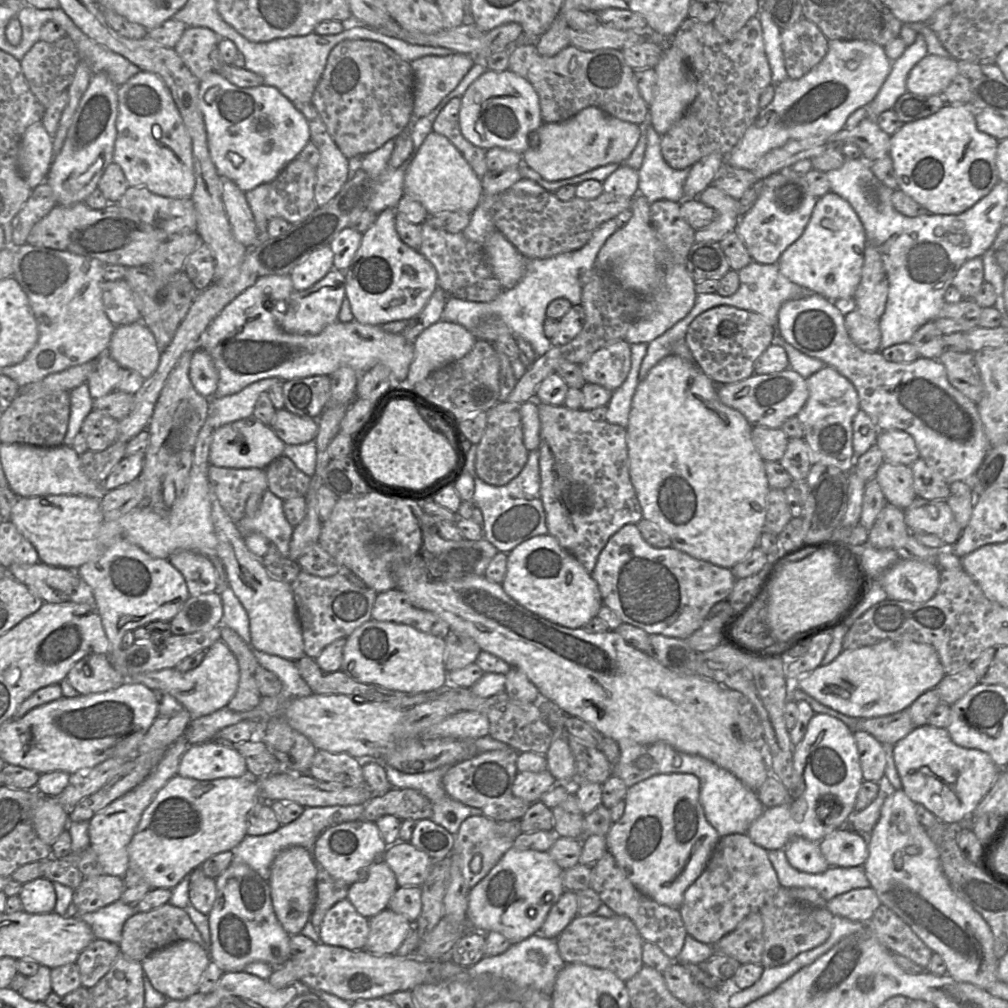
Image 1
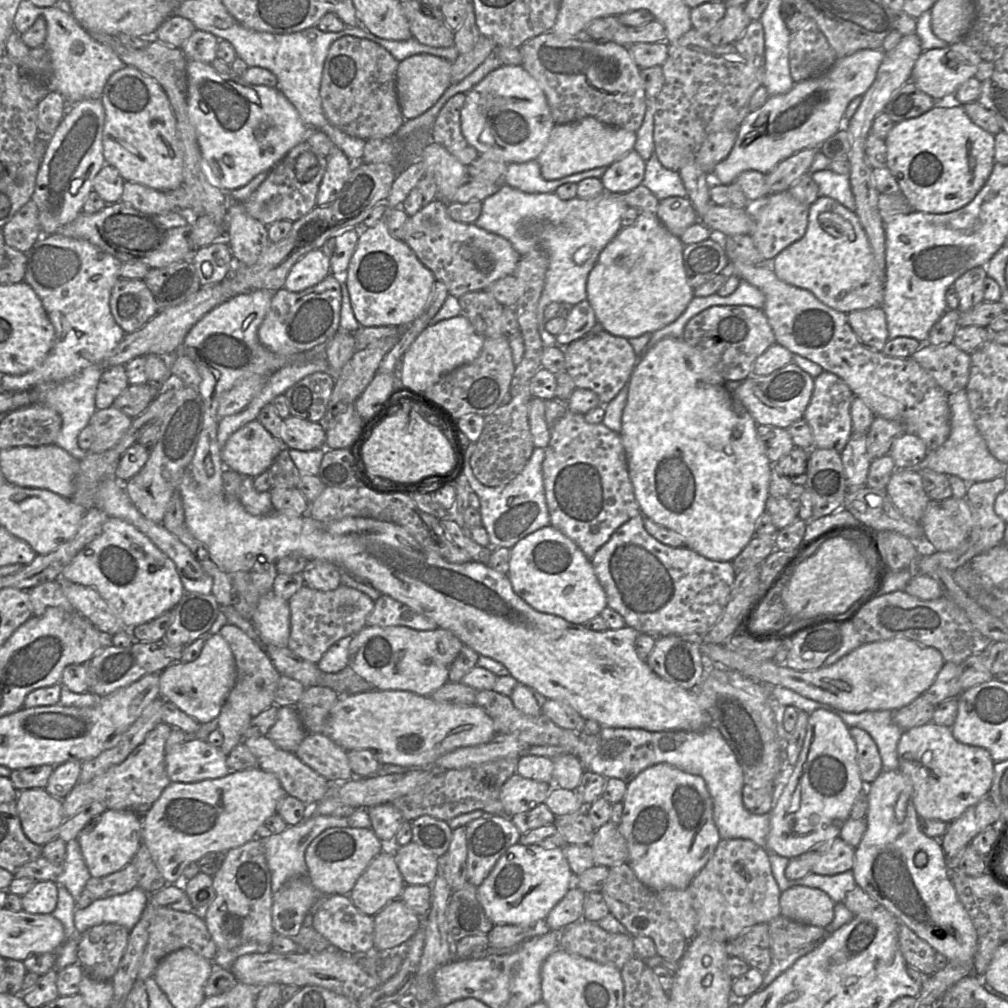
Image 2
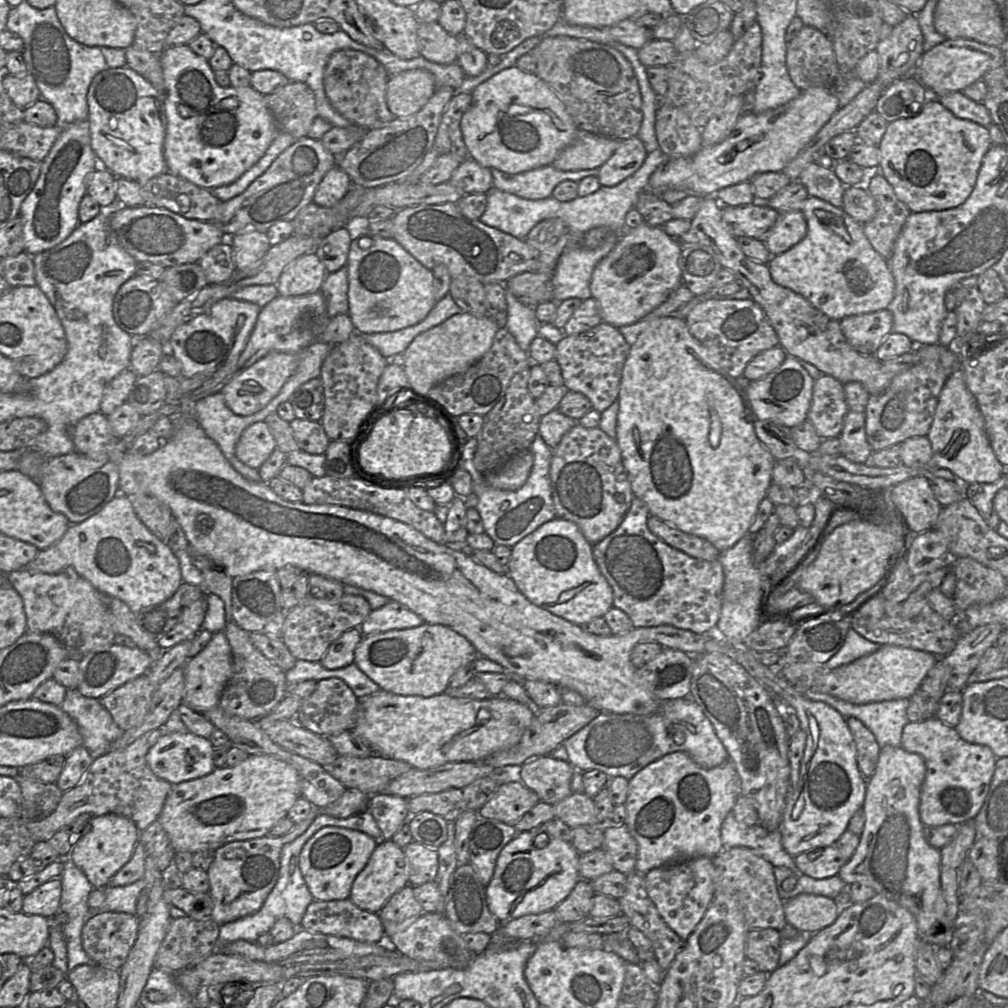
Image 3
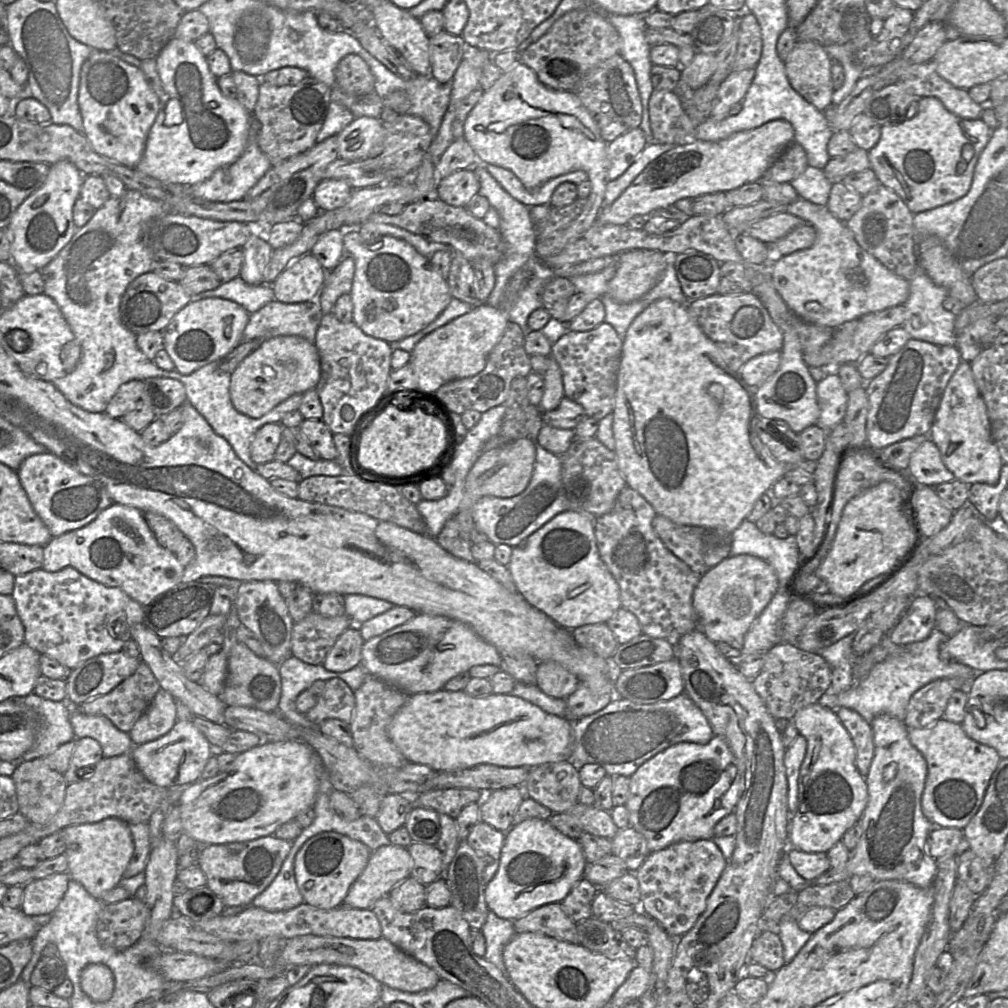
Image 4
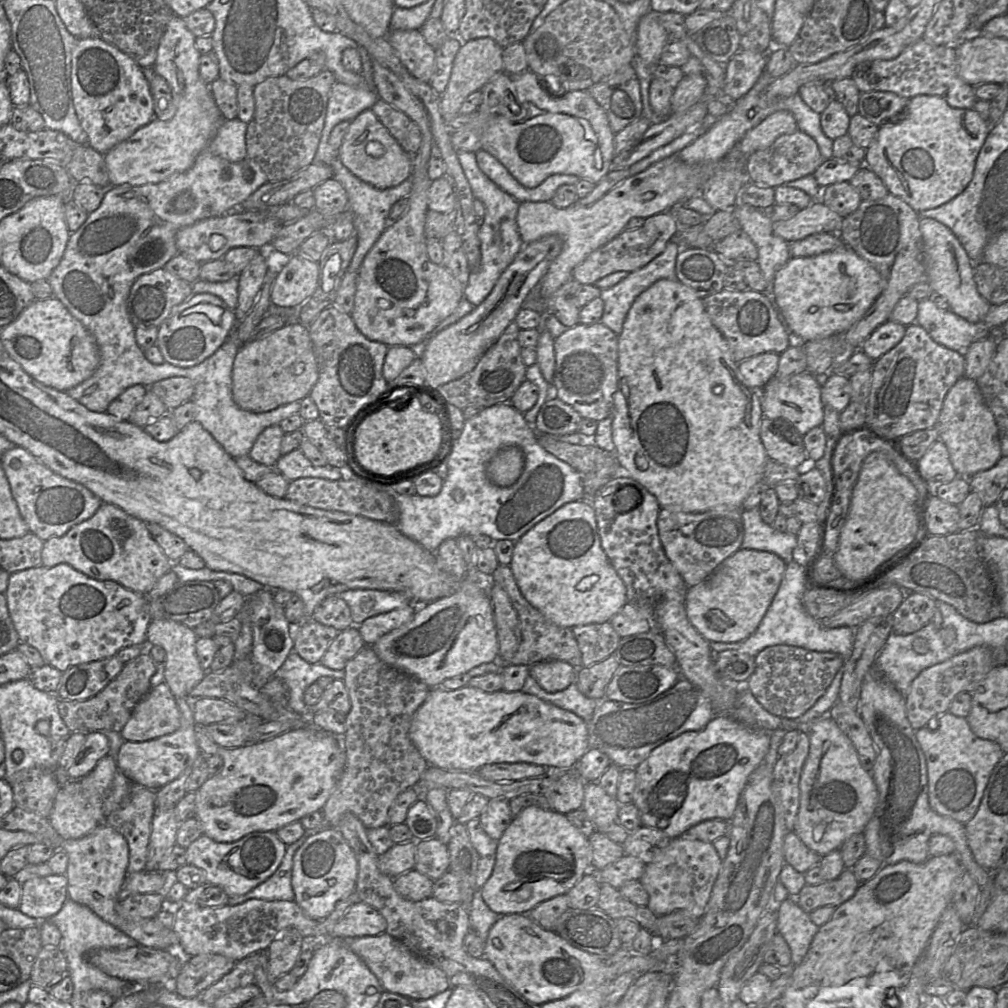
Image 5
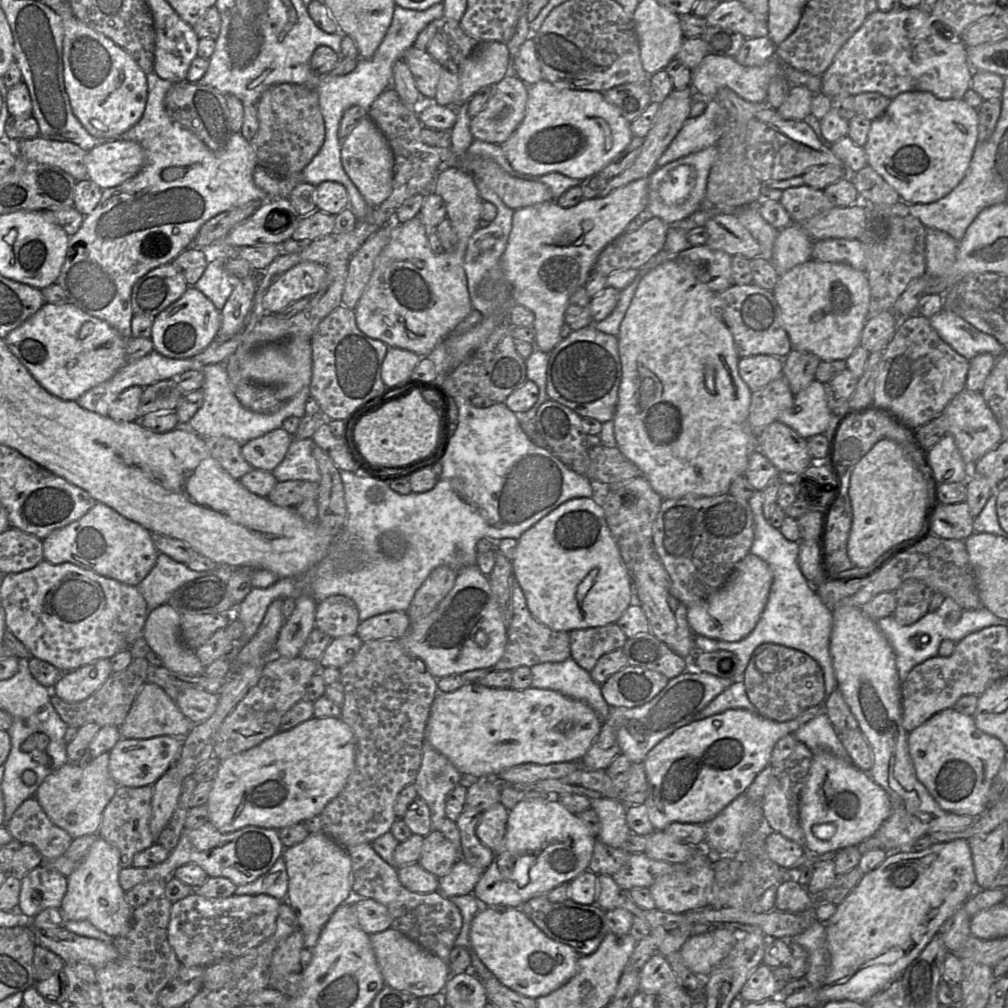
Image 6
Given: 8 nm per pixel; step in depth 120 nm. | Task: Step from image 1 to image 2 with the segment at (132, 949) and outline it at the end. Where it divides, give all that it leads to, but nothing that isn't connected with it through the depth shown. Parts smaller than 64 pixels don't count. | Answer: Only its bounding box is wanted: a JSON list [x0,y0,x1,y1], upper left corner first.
[138,906,217,979]

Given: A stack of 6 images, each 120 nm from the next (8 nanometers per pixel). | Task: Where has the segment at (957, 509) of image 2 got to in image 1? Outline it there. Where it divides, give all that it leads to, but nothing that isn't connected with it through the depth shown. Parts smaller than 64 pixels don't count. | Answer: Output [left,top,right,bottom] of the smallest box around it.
[903,497,963,545]

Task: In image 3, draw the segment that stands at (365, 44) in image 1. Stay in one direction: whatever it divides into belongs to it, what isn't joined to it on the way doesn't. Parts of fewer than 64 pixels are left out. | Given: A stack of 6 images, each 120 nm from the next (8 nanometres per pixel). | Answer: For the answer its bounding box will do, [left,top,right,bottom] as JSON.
[325,49,396,130]

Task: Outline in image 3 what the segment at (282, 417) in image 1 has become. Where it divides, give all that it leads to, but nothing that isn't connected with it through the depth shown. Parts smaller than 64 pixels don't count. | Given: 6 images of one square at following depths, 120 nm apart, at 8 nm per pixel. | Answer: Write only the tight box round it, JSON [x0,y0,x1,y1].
[290,418,330,454]

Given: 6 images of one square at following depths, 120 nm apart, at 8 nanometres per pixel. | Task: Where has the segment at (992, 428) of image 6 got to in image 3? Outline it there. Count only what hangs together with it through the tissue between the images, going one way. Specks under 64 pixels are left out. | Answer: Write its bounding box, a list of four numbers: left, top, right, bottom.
[927,367,1006,485]

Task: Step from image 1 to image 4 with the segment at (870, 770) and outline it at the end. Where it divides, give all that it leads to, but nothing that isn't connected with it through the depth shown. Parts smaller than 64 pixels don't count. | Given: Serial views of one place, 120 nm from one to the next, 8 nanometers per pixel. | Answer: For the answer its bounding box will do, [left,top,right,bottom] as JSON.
[835,707,874,778]

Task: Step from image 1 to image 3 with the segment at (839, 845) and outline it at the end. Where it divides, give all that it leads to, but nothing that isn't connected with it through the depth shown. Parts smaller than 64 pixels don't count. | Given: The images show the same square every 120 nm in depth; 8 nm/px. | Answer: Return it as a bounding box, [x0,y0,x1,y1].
[794,845,849,879]

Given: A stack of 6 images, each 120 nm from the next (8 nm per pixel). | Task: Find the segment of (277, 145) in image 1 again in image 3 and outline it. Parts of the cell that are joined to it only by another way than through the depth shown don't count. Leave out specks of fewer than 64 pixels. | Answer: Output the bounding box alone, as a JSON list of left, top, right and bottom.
[159,44,280,190]

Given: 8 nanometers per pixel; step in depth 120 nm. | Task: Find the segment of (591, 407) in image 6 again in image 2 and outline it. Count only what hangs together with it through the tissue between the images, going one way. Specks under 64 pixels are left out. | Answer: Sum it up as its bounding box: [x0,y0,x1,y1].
[564,326,638,405]

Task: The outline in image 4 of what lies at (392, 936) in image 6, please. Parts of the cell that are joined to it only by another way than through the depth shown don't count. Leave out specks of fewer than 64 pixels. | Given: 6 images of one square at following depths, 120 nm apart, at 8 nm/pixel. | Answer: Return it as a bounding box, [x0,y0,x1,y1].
[277,934,440,993]

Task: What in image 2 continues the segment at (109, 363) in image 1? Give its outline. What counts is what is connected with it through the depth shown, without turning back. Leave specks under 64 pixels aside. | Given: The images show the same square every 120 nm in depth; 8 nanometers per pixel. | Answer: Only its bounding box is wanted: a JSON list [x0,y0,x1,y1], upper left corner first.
[96,365,129,409]

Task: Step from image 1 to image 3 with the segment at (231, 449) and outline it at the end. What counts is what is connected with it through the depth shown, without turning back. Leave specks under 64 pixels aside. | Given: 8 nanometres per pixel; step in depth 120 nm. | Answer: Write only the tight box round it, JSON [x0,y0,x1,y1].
[236,421,276,470]

